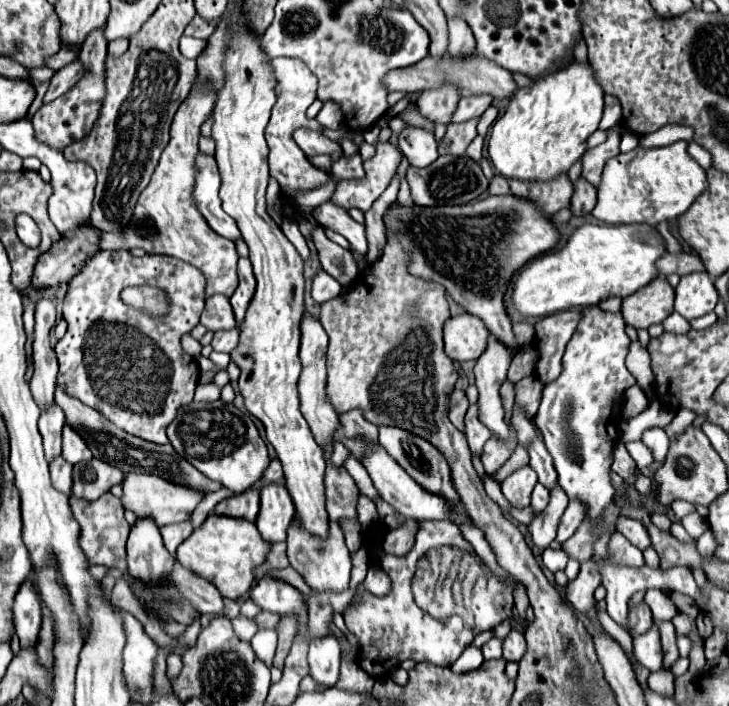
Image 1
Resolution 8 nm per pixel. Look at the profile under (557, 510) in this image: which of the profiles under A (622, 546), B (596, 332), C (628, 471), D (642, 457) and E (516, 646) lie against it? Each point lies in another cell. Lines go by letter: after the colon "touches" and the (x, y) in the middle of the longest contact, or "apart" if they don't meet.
A: apart
B: touches (563, 491)
C: apart
D: apart
E: apart

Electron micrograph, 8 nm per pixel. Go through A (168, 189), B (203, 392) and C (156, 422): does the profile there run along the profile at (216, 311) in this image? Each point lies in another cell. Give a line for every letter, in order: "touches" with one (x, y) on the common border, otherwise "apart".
A: touches (219, 292)
B: apart
C: touches (203, 309)

